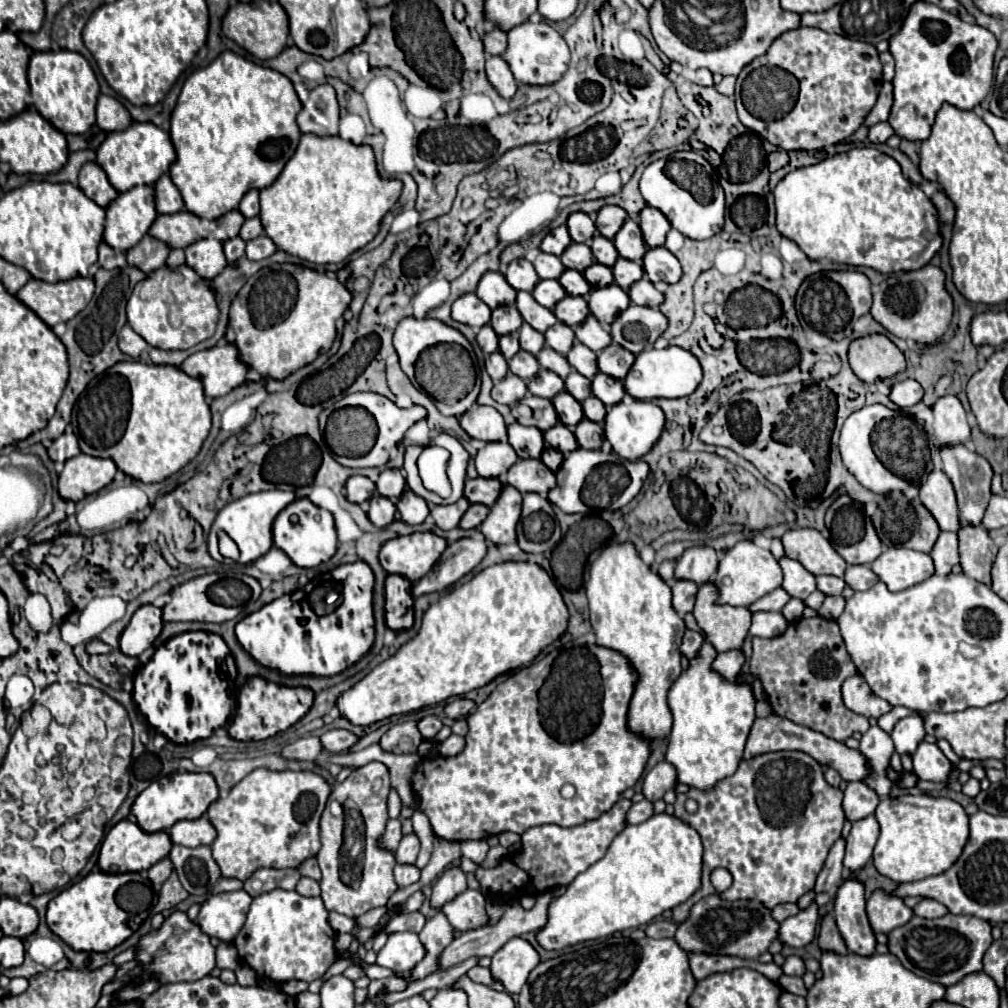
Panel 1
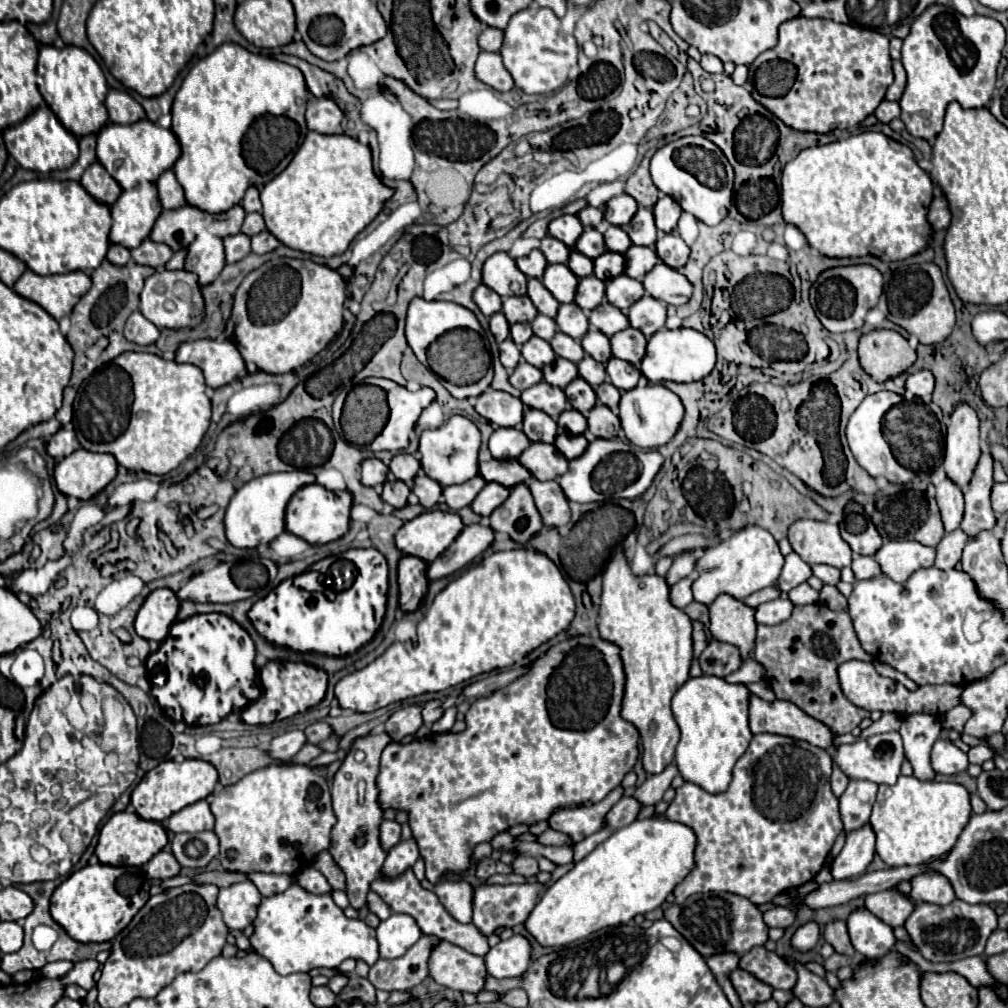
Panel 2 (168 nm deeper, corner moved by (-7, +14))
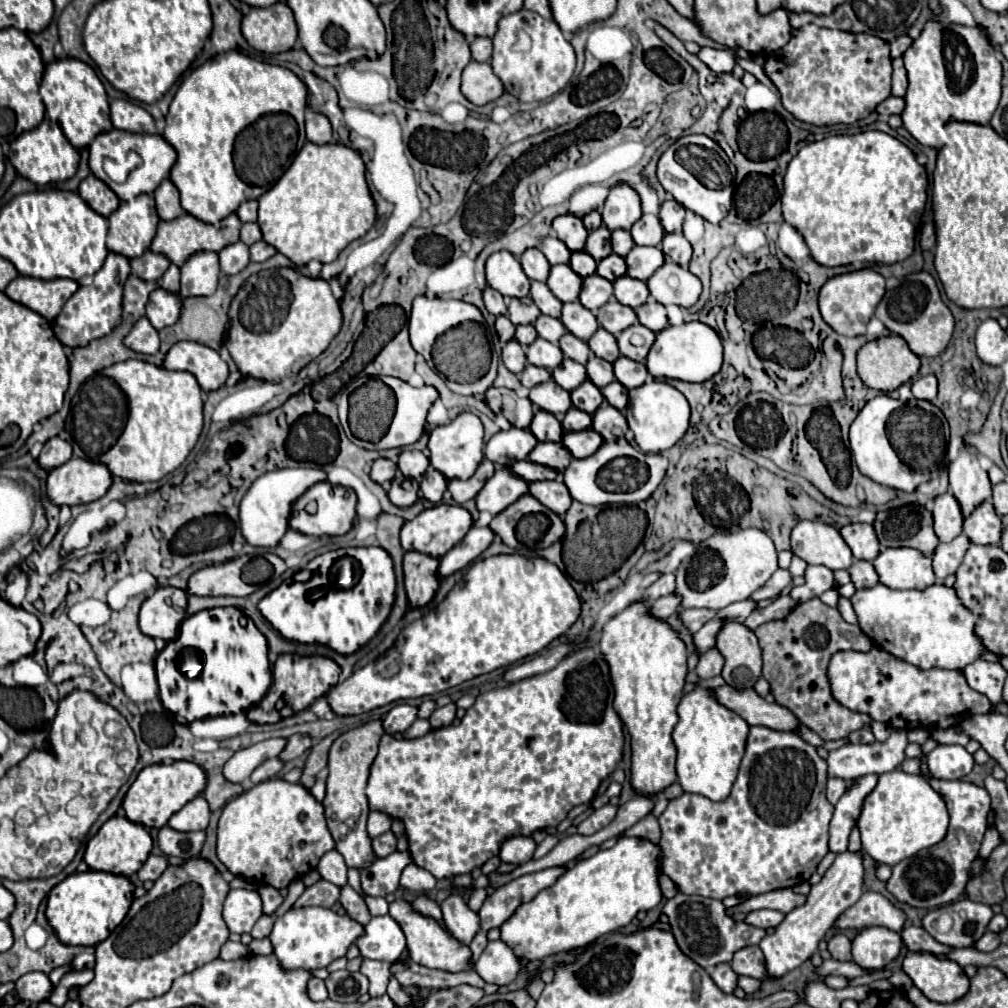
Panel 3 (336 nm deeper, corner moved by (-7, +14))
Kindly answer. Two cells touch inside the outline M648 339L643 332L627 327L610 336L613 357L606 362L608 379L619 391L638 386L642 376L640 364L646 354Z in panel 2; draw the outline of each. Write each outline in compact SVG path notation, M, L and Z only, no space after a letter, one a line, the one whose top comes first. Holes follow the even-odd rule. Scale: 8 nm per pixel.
M627 327L610 336L613 357L625 360L640 369L640 364L646 354L648 339L643 332L633 327Z
M611 357L606 362L606 372L610 383L619 388L619 391L635 388L642 376L641 369L617 357Z

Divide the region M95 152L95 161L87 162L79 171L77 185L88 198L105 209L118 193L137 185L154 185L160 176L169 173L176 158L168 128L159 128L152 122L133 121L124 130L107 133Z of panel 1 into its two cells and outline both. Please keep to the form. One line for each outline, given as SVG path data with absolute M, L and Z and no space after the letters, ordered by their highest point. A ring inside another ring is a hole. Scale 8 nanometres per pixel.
M133 121L128 128L107 133L105 140L95 150L95 162L108 175L110 184L121 193L137 185L154 185L160 176L169 173L176 152L168 128L159 128L152 122Z
M95 161L87 162L82 166L79 171L77 185L88 198L105 209L110 202L118 197L119 193L110 184L106 172Z

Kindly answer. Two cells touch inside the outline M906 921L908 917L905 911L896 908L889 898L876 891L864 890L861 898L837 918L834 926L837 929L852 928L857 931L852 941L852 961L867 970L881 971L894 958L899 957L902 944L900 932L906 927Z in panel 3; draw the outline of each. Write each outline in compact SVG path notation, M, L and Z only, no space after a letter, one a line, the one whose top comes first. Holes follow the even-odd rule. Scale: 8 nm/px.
M864 890L861 898L837 918L834 926L856 931L868 926L883 926L900 933L906 927L906 921L908 917L905 911L896 908L889 898L876 891Z
M883 926L858 930L852 941L852 961L867 970L881 971L901 952L900 933Z

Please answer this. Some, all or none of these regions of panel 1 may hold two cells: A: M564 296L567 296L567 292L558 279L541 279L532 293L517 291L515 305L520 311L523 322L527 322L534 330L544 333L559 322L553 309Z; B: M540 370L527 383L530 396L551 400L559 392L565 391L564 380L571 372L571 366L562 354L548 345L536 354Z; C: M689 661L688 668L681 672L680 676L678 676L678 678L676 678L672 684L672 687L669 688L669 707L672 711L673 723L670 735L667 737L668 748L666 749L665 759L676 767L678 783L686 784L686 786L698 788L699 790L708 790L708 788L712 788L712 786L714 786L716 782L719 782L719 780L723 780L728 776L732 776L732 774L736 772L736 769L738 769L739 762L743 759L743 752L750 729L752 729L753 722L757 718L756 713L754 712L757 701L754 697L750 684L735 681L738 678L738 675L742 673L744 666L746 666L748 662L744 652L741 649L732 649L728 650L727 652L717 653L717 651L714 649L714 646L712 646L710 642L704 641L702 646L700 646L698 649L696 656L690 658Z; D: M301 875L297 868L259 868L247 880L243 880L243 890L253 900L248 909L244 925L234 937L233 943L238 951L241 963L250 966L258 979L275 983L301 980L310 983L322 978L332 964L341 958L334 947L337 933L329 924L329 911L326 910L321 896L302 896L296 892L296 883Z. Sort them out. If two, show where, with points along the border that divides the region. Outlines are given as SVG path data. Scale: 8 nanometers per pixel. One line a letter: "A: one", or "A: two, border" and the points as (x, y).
A: two, border (531, 293), (539, 303), (552, 310)
B: two, border (541, 367), (553, 371), (563, 380)
C: two, border (717, 653), (712, 660), (711, 666), (727, 679), (734, 681)
D: two, border (294, 889), (274, 888), (253, 897)

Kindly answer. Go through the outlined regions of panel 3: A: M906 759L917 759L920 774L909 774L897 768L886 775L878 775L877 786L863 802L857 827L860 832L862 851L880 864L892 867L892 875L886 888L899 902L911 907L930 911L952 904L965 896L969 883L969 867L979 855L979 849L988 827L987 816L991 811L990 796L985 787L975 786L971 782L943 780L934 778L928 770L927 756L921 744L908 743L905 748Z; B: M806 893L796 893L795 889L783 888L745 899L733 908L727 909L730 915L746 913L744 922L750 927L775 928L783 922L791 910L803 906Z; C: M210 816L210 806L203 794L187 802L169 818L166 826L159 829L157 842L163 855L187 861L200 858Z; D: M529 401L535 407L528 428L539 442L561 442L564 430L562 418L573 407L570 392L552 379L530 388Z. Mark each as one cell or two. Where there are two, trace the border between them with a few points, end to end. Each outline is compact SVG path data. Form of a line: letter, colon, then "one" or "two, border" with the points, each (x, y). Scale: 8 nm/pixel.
A: two, border (920, 774), (944, 800), (949, 817), (948, 828), (938, 842), (901, 859), (891, 866)
B: two, border (746, 913), (755, 909), (769, 908), (781, 911), (785, 915)
C: two, border (167, 825), (179, 831), (204, 831)
D: two, border (535, 409), (544, 409), (561, 421)

